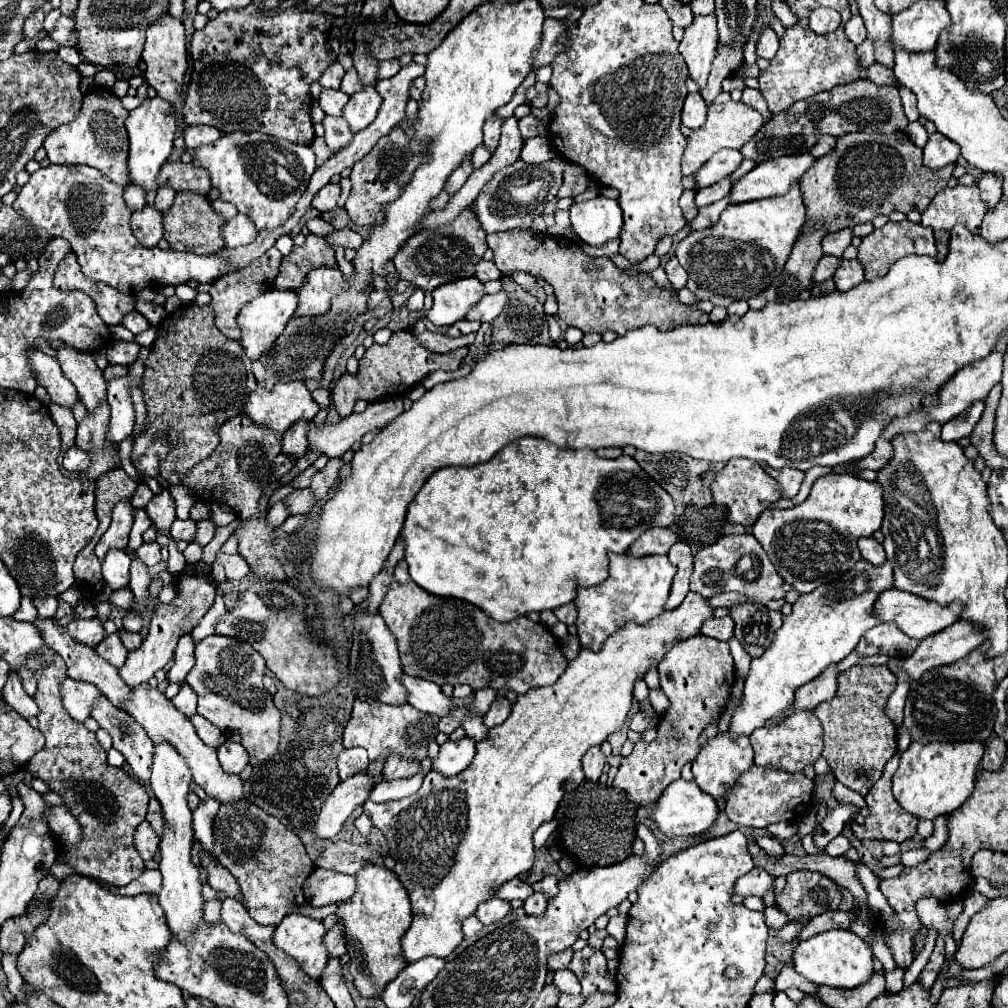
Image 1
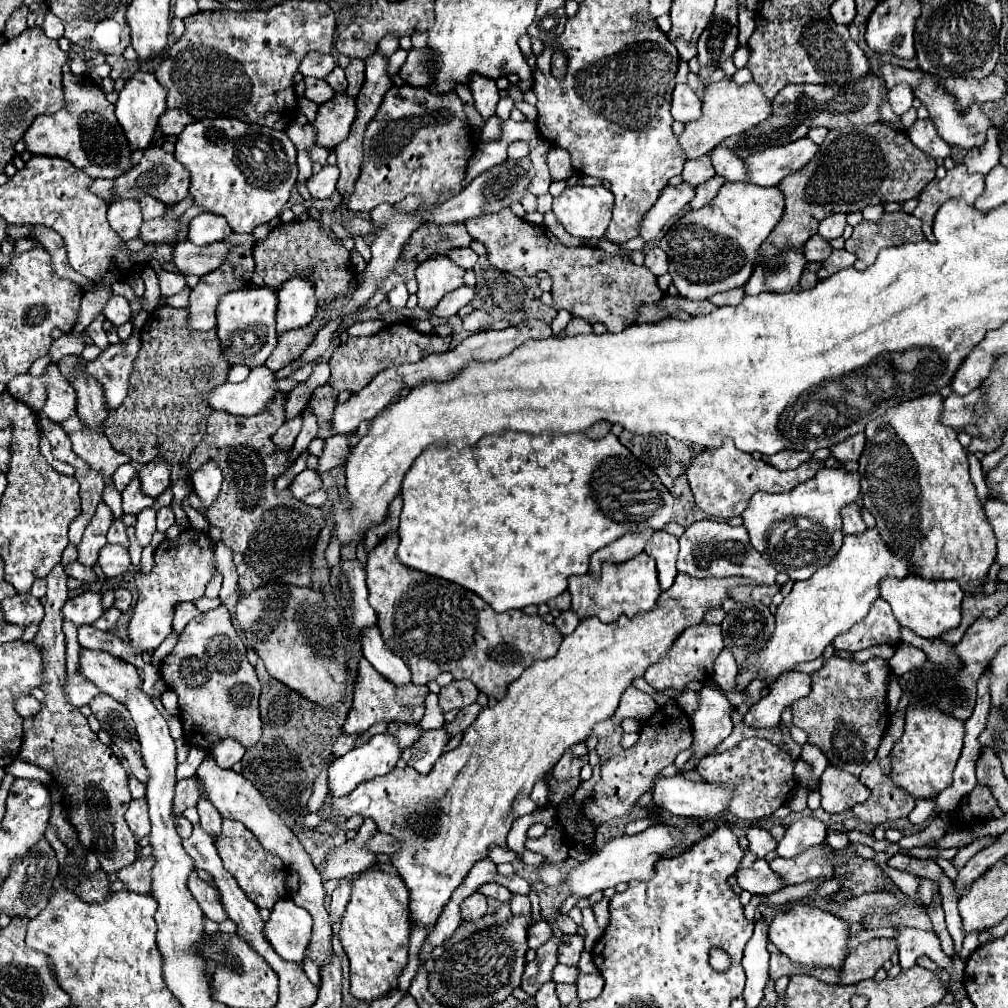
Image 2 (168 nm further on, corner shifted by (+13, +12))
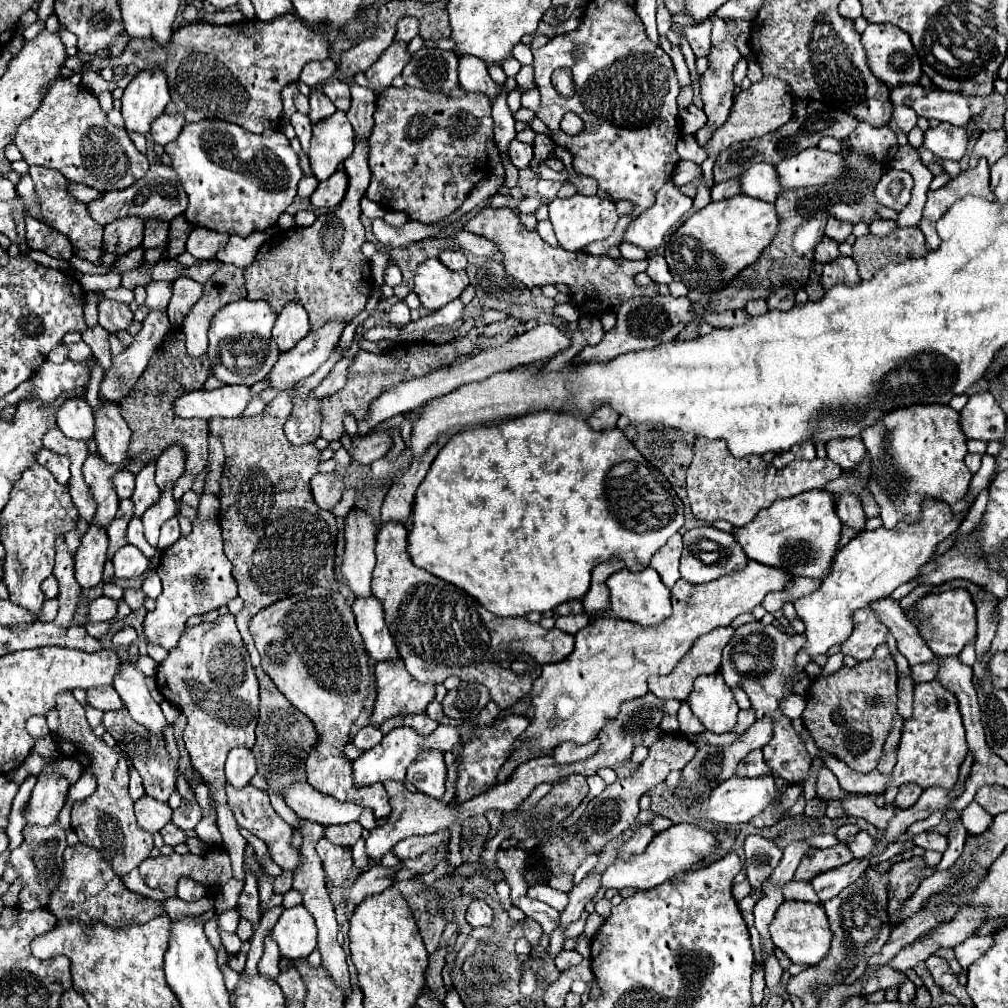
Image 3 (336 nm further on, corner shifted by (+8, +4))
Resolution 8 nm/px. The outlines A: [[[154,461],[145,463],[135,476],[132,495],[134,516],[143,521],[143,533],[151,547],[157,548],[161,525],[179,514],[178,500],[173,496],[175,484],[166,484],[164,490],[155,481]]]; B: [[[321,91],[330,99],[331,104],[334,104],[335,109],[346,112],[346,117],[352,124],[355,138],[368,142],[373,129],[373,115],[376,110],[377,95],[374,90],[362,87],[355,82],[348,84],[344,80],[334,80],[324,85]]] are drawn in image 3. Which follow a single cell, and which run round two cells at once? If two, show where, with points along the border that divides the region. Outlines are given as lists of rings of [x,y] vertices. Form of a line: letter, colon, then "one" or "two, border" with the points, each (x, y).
A: two, border (161, 490), (157, 500), (141, 517)
B: two, border (349, 84), (350, 105), (346, 112)

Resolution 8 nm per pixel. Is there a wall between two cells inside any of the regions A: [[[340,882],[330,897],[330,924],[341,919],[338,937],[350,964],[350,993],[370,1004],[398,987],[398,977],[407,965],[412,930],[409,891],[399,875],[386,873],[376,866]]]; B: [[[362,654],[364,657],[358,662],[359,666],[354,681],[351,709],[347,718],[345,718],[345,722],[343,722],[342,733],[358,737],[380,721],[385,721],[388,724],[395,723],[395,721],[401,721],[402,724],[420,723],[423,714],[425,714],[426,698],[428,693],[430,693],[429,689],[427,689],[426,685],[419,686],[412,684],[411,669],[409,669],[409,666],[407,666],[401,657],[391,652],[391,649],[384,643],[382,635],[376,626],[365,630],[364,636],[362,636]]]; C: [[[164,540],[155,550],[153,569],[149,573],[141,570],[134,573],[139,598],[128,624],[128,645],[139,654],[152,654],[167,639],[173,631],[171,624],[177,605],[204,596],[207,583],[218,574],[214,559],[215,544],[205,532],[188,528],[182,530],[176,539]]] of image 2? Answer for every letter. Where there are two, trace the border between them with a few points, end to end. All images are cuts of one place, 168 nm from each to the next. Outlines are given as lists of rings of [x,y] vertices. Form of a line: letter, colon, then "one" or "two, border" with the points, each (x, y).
A: two, border (351, 879), (350, 894), (341, 919)
B: two, border (363, 658), (385, 679), (396, 686), (405, 687), (411, 684)
C: one

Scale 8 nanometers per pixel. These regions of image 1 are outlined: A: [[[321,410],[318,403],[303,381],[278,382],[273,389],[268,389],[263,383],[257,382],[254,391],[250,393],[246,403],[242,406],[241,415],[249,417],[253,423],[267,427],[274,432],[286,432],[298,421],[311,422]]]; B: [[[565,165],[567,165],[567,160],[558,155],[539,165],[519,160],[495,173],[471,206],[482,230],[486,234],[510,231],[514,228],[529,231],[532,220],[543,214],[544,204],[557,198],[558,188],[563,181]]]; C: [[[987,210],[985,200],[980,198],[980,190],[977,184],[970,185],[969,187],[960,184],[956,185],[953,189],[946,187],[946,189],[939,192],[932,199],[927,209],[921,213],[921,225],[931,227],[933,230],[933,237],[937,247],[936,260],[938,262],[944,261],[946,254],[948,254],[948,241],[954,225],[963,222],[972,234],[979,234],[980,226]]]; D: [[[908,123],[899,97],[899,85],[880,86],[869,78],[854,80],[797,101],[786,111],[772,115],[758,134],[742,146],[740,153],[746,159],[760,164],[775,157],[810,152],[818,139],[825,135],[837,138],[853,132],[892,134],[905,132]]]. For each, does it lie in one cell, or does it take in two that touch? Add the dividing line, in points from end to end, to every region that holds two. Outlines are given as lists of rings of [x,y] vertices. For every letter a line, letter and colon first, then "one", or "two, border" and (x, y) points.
A: one
B: one
C: one
D: one

